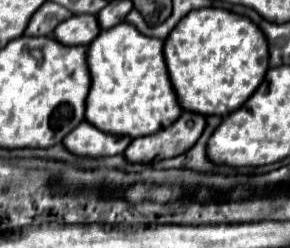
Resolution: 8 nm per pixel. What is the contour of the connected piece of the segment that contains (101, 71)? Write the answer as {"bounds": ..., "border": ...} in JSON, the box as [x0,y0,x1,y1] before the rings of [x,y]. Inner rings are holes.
{"bounds":[86,22,184,138],"border":[[[122,22],[110,30],[102,30],[96,42],[88,46],[88,66],[92,76],[92,86],[86,102],[86,120],[92,122],[96,128],[110,132],[110,134],[128,134],[132,138],[154,134],[162,128],[168,128],[176,118],[184,112],[176,90],[172,86],[168,66],[164,60],[164,40],[144,36],[136,30],[136,26]]]}

